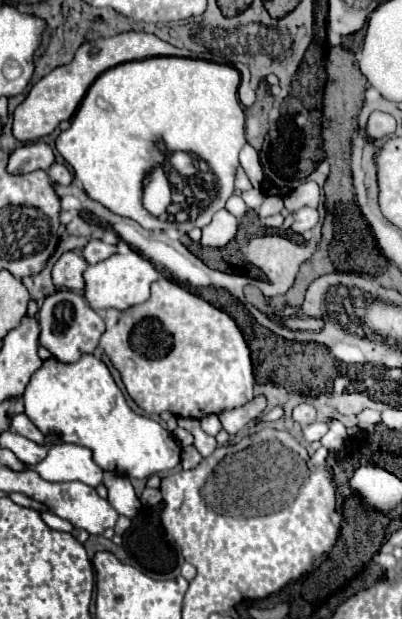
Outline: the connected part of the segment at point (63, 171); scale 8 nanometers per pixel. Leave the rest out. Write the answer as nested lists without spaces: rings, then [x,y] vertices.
[[[54,163],[54,167],[48,169],[48,175],[52,181],[56,181],[58,185],[70,185],[72,183],[72,173],[68,171],[66,165],[62,163]]]

